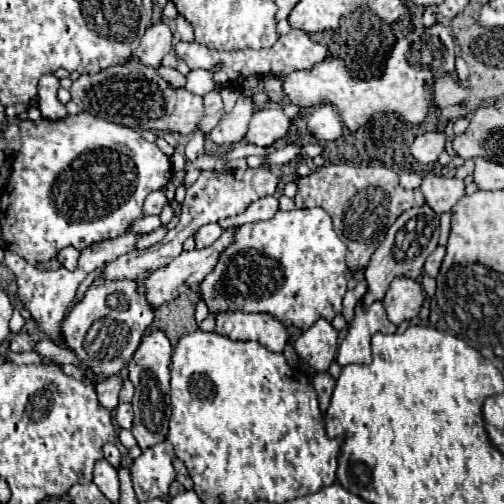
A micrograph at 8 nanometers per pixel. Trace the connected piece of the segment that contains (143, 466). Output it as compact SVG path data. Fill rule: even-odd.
M164 440L142 450L142 454L132 462L132 484L138 500L168 498L170 482L176 478L172 458L174 448Z

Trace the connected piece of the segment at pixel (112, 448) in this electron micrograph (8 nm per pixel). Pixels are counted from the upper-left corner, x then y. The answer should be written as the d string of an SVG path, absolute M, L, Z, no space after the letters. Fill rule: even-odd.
M106 442L106 444L102 446L102 452L104 452L104 458L106 458L112 466L118 466L118 462L120 462L120 450L118 450L118 446L116 446L114 442Z

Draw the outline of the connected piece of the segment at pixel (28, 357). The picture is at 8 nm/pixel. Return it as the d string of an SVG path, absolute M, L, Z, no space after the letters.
M30 352L30 354L8 354L8 360L12 360L14 364L44 364L46 360L38 354L38 352Z

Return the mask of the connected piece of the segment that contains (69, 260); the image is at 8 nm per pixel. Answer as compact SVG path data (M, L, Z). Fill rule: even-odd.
M64 248L60 254L58 254L58 262L68 268L68 270L74 270L78 266L78 250L74 248Z

